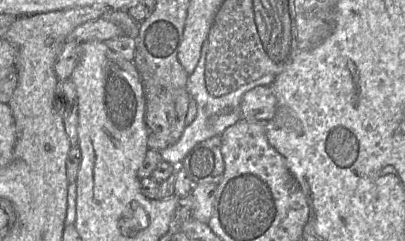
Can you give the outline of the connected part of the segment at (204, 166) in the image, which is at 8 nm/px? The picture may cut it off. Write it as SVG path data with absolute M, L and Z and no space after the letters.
M221 135L196 144L184 157L183 167L194 185L219 182L223 178L225 164L221 152Z

